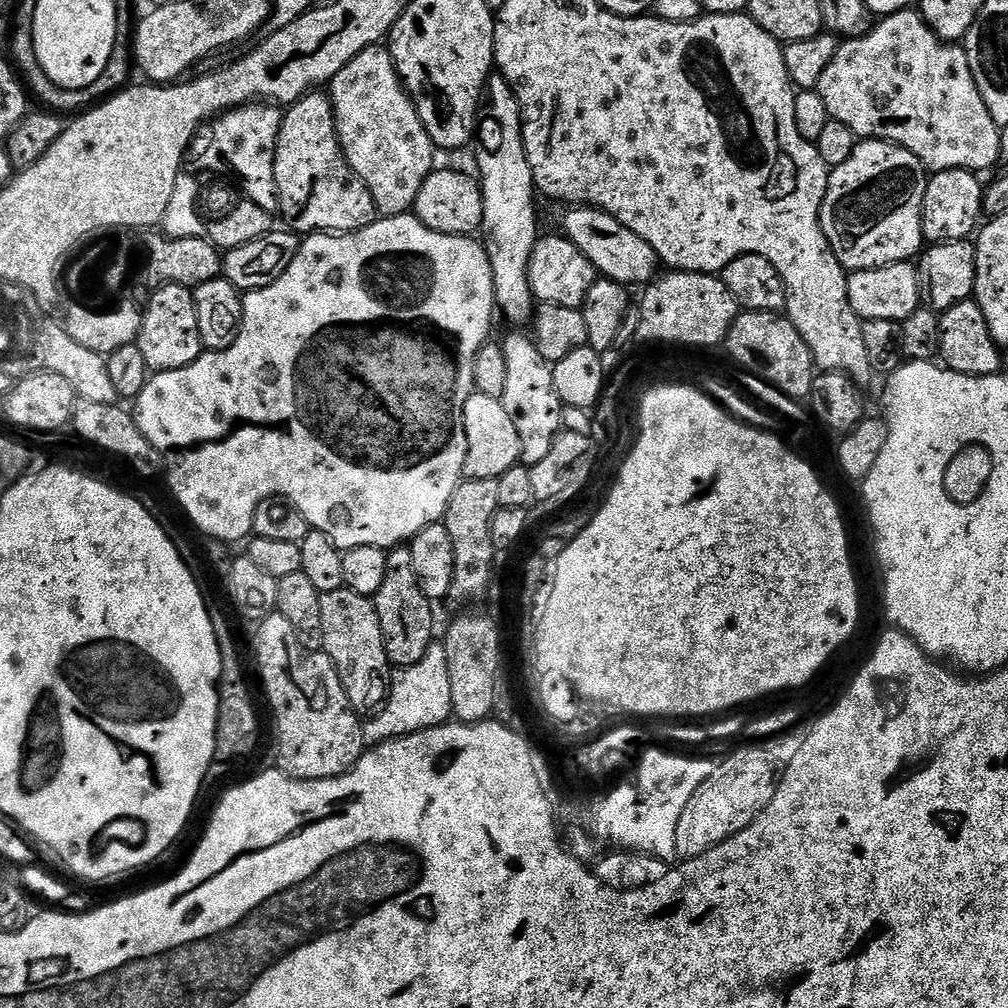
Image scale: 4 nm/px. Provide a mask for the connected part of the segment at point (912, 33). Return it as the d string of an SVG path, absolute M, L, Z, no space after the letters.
M905 10L891 13L883 17L875 26L869 28L864 36L845 39L840 45L838 54L834 54L834 58L826 66L826 70L822 70L822 78L818 78L818 86L814 90L822 98L822 102L826 102L829 117L842 122L842 126L850 126L850 130L857 138L860 140L889 140L892 144L902 146L906 150L910 150L910 154L917 156L929 173L961 168L967 172L984 174L987 168L1001 163L1000 133L1002 128L1001 125L994 122L994 118L990 118L990 110L986 110L986 102L982 102L982 94L978 94L978 86L974 82L974 74L970 74L970 62L966 58L963 47L956 42L939 40L919 11Z

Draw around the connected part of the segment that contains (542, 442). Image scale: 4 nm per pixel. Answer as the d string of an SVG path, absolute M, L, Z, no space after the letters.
M523 331L513 332L516 332L513 336L502 340L506 356L506 390L502 399L506 414L510 414L514 430L518 432L521 461L531 466L546 458L547 451L564 428L565 406L558 398L558 390L554 390L552 365L538 354L535 343L525 333L525 337L520 333Z

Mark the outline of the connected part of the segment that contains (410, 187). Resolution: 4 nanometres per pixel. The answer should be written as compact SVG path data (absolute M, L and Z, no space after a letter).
M375 44L358 54L330 82L336 137L349 166L367 186L381 217L403 216L416 207L422 182L434 171L434 145L418 118L387 47Z

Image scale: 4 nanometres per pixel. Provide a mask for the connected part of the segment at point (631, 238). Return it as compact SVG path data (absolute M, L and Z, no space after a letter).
M576 206L564 216L563 235L568 241L596 267L597 273L601 277L613 280L625 286L640 284L644 286L657 275L658 257L656 251L650 246L650 242L642 242L634 230L626 230L618 218L603 212L601 208L590 208L587 206Z

